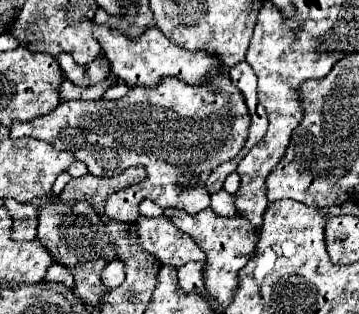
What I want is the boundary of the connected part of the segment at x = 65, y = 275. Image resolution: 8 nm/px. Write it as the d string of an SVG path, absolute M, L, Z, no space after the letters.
M52 264L48 270L46 270L46 276L42 282L60 282L68 288L74 286L74 278L70 278L70 272L64 268L64 266L58 266L58 264Z

